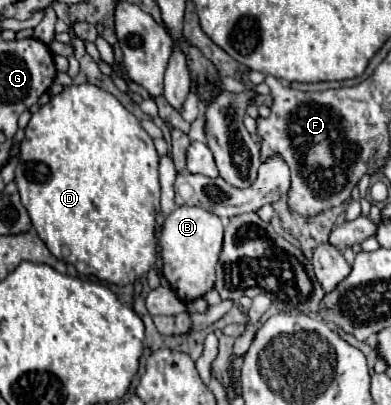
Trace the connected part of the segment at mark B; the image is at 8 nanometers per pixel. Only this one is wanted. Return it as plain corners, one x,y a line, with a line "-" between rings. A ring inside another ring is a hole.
176,207
160,227
160,257
162,257
162,275
174,289
180,301
192,303
204,297
214,287
214,271
218,263
218,255
222,251
224,227
218,215
202,209
202,207

